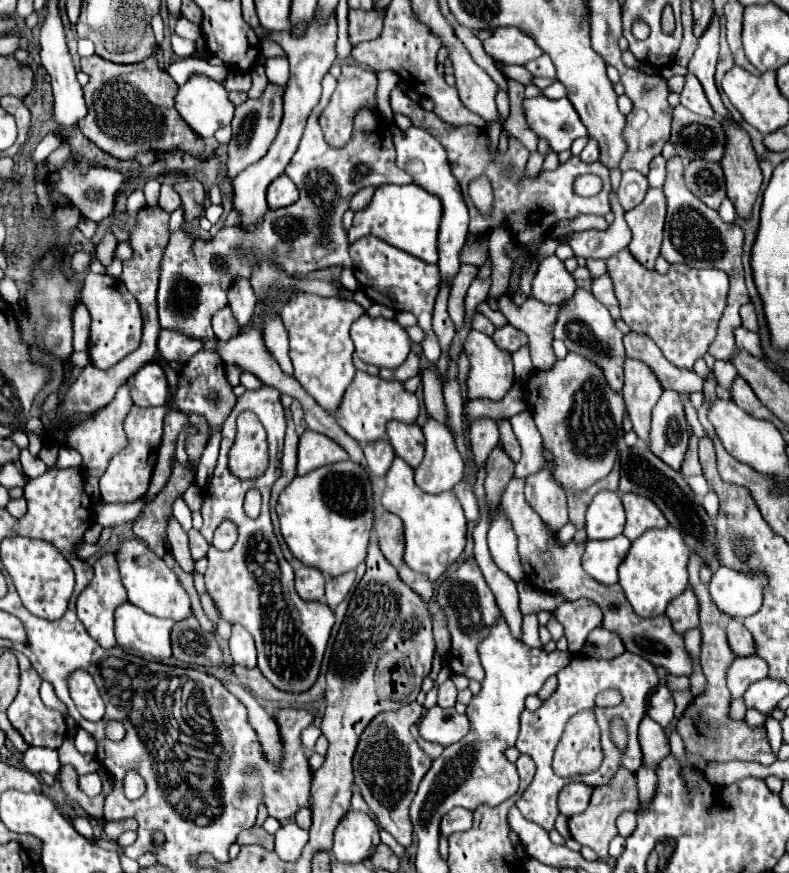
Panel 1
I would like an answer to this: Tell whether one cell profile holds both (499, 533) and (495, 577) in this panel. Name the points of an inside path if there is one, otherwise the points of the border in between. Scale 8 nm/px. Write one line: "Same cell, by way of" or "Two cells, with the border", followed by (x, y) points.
Two cells, with the border (492, 522), (487, 533), (490, 554), (498, 568), (506, 572), (517, 583)

